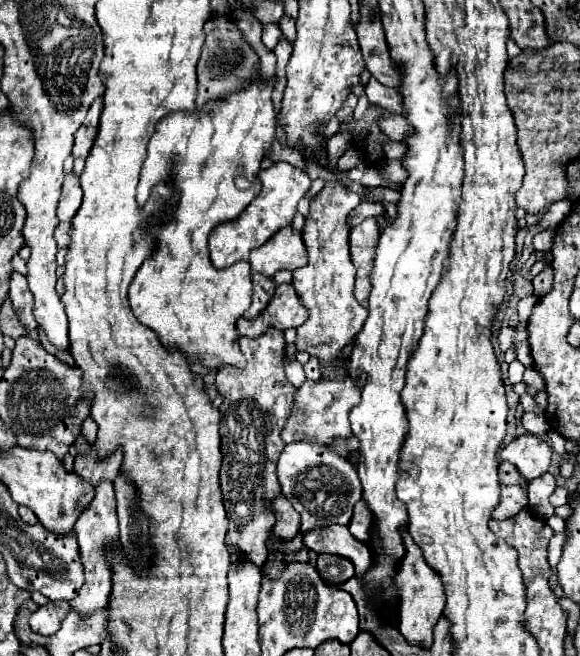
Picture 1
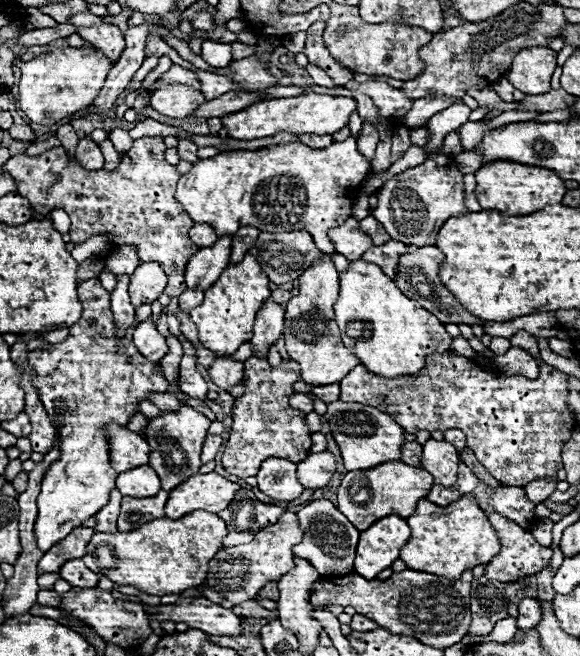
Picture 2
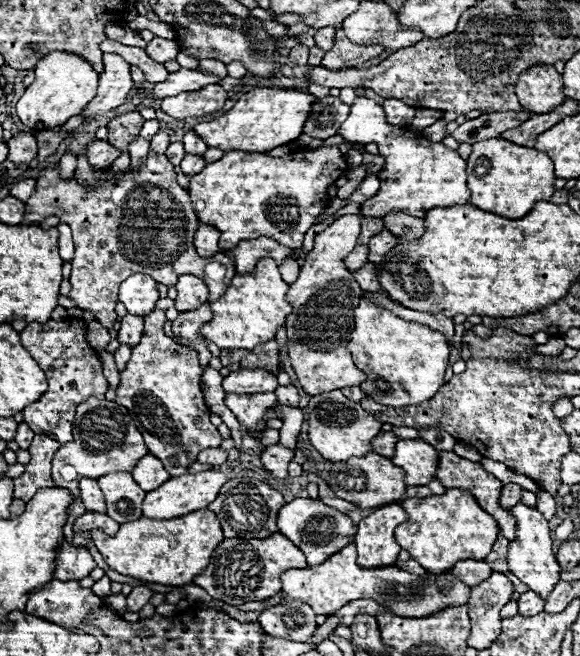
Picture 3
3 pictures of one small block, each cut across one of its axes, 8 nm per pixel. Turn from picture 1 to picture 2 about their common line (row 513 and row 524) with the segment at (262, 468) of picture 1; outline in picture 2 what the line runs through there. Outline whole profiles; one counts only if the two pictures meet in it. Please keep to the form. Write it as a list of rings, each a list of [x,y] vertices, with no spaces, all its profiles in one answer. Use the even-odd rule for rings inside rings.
[[[240,488],[230,502],[228,508],[224,508],[218,516],[226,520],[228,534],[224,536],[224,546],[236,546],[252,540],[260,528],[276,524],[276,520],[284,514],[286,510],[282,506],[274,504],[264,504],[256,500],[252,490]]]

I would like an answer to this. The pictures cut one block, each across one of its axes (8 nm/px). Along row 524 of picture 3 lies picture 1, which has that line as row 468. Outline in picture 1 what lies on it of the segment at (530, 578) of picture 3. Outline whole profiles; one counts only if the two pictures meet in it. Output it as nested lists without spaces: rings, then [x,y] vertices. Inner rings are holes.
[[[522,434],[500,452],[500,458],[512,462],[526,480],[534,480],[548,472],[552,448],[540,436]]]

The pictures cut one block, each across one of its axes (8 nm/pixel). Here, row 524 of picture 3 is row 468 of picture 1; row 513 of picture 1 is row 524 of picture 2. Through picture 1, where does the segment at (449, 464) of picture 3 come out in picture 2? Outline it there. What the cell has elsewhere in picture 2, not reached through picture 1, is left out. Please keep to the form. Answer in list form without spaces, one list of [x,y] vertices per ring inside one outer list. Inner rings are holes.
[[[488,514],[490,522],[494,524],[494,528],[498,530],[498,538],[500,538],[500,552],[488,562],[486,566],[486,576],[490,580],[498,580],[498,582],[514,582],[518,578],[524,576],[532,576],[536,572],[540,572],[544,566],[550,564],[552,558],[552,548],[544,548],[540,546],[532,534],[524,528],[520,528],[516,522],[500,516],[500,514]]]

